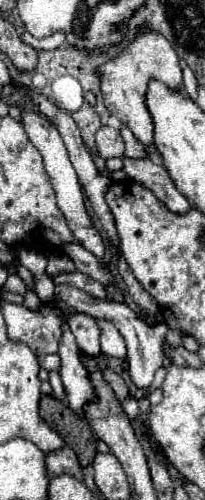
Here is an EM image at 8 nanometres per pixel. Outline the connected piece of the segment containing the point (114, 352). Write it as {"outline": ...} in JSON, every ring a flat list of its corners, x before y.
{"outline":[[96,319,96,323,102,331,102,353,124,359,126,357,126,343,124,343,124,337,118,333,118,329,106,319]]}

